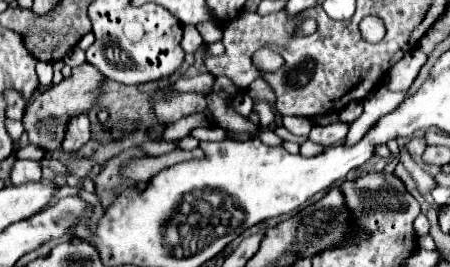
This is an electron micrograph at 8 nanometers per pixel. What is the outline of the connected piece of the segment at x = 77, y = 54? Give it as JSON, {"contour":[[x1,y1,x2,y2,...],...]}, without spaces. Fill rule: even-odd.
{"contour":[[75,46,75,48,73,48,73,50,63,58,63,62,69,64,71,68,81,66,81,64,85,64,85,52,83,52,79,46]]}

